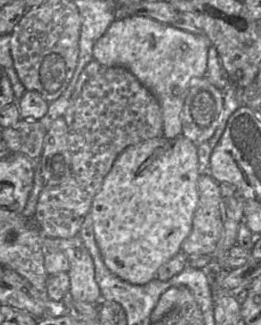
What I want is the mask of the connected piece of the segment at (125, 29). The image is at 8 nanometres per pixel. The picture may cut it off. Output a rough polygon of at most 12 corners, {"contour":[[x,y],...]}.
{"contour":[[151,18],[115,20],[93,57],[128,69],[158,100],[164,137],[182,134],[205,34]]}

